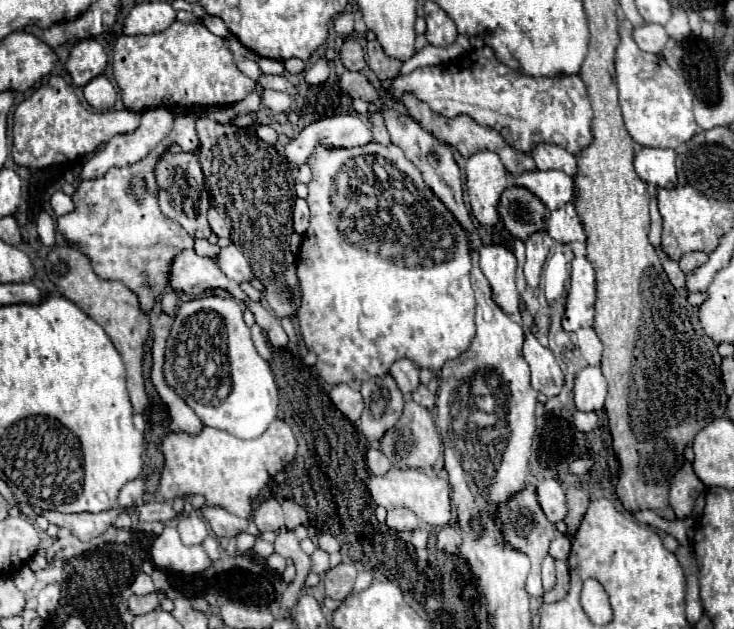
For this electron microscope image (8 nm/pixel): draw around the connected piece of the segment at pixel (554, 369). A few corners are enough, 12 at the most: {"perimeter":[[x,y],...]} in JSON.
{"perimeter":[[529,331],[523,355],[531,387],[559,395],[563,371],[555,355]]}

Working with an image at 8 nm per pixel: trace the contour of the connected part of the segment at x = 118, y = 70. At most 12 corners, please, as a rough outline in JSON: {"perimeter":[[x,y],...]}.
{"perimeter":[[197,23],[121,35],[125,107],[213,107],[257,85]]}

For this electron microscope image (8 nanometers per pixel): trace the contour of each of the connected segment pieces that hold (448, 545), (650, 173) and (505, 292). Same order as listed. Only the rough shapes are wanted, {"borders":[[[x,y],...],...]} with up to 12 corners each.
{"borders":[[[451,525],[437,533],[437,547],[459,555],[461,535]],[[643,147],[635,171],[647,185],[677,185],[673,149]],[[501,245],[479,249],[493,301],[519,313],[515,255]]]}

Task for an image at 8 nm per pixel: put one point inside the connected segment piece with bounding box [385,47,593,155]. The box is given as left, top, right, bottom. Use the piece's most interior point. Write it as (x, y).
(526, 111)

